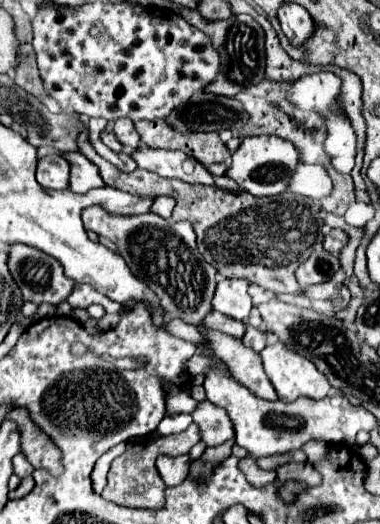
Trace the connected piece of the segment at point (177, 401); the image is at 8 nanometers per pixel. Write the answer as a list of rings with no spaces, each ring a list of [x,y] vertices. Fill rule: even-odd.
[[[167,389],[167,415],[171,413],[193,413],[197,409],[197,401],[181,391],[181,389]]]

